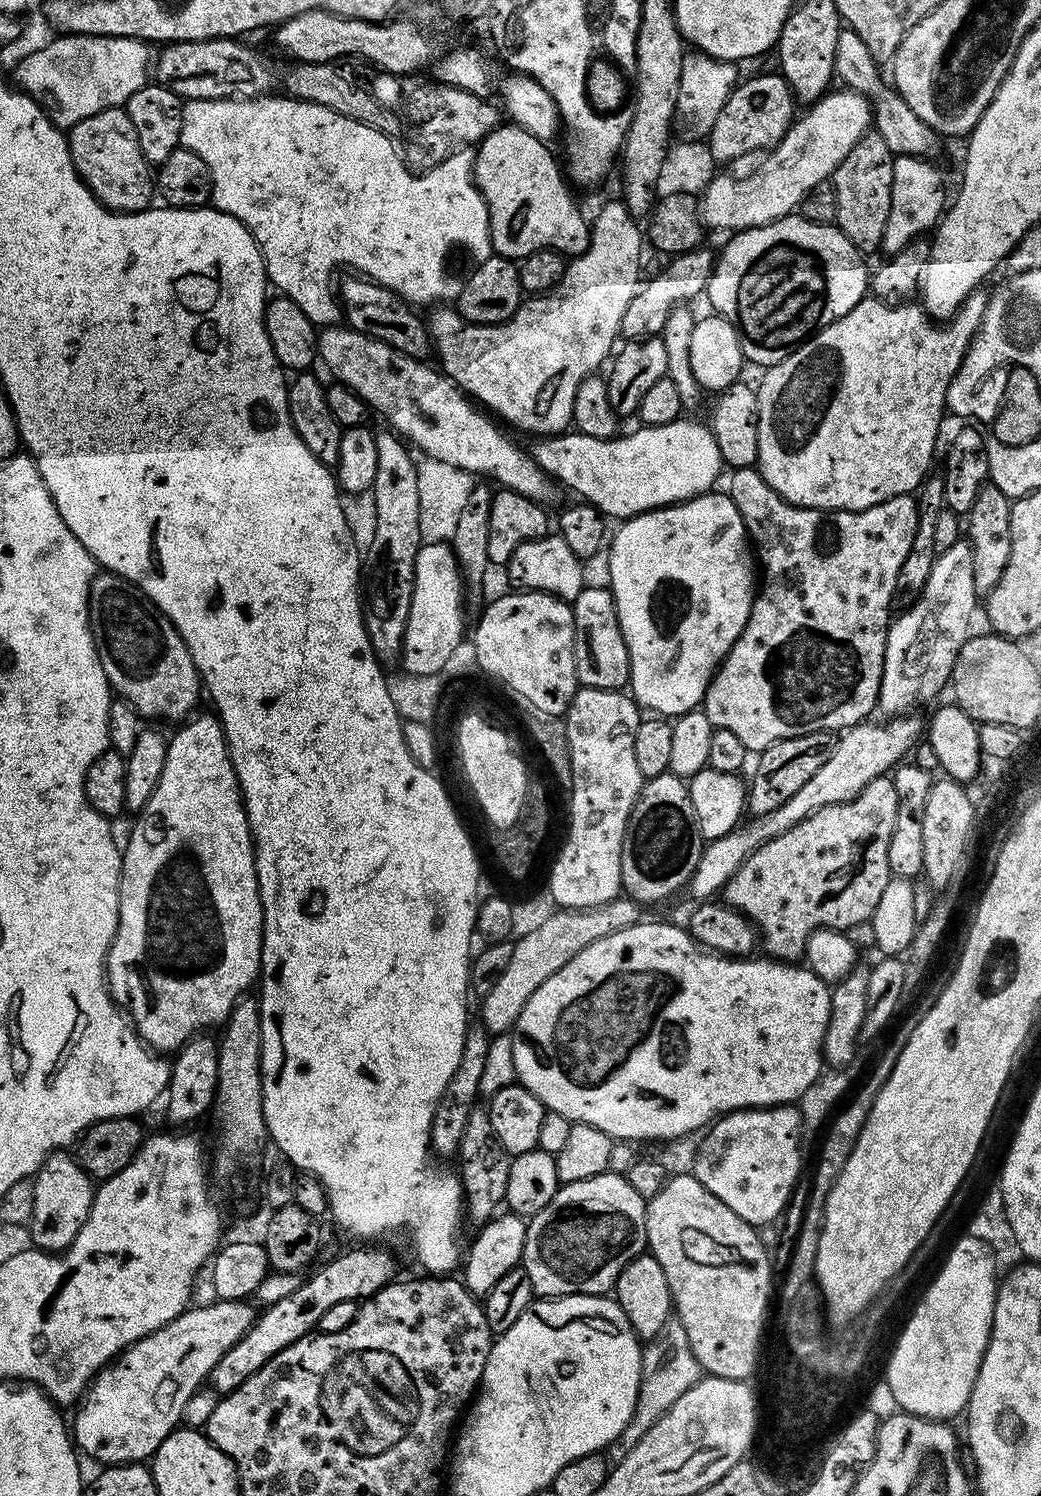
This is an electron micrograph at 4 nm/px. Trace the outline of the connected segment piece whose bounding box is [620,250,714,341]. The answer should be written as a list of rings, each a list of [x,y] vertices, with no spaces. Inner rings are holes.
[[[702,251],[684,252],[669,259],[667,261],[669,264],[649,284],[647,281],[641,287],[630,302],[630,306],[626,306],[626,314],[622,314],[620,336],[625,341],[659,337],[666,326],[666,318],[670,318],[672,311],[685,302],[692,302],[688,300],[694,299],[699,292],[701,295],[707,289],[708,280],[712,277],[714,256],[713,253]]]

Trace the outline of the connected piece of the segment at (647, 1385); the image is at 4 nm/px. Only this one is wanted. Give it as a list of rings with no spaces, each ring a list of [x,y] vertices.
[[[673,1312],[667,1316],[659,1335],[647,1341],[641,1349],[641,1376],[634,1414],[622,1433],[614,1438],[613,1442],[608,1443],[603,1451],[602,1455],[608,1468],[616,1468],[626,1455],[634,1450],[646,1431],[650,1430],[650,1426],[701,1378],[702,1369],[689,1348],[681,1319]]]

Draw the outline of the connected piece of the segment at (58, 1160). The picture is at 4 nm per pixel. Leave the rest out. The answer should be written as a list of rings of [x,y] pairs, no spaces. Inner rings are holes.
[[[57,1150],[44,1159],[44,1165],[34,1177],[34,1214],[30,1231],[37,1249],[42,1252],[61,1253],[69,1248],[92,1209],[94,1181],[75,1155]]]

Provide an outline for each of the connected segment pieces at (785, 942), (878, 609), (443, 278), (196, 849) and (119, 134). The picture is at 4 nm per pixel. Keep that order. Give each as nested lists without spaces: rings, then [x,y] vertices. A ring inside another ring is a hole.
[[[885,774],[874,778],[874,782],[870,782],[862,790],[862,794],[855,796],[850,802],[845,804],[831,804],[830,806],[822,806],[816,812],[811,812],[807,818],[798,822],[794,826],[790,826],[788,830],[782,834],[778,834],[778,838],[774,838],[770,842],[766,842],[762,846],[758,846],[750,853],[742,863],[739,870],[728,879],[722,891],[723,903],[729,904],[731,908],[739,908],[753,924],[756,925],[759,935],[762,937],[762,948],[764,948],[769,957],[775,958],[781,962],[796,962],[805,955],[807,940],[812,932],[819,928],[833,928],[839,930],[851,930],[855,924],[871,921],[874,914],[874,906],[878,906],[878,898],[882,898],[882,890],[887,886],[889,877],[892,876],[890,870],[890,862],[888,855],[890,854],[890,834],[894,834],[894,818],[898,814],[898,790],[894,790],[894,782],[892,776]]]
[[[759,467],[738,468],[731,473],[726,495],[738,506],[738,514],[742,514],[744,529],[748,531],[751,547],[754,549],[758,568],[764,571],[764,581],[759,581],[755,593],[750,618],[742,630],[734,646],[724,655],[724,660],[716,669],[716,675],[708,683],[708,689],[702,701],[702,711],[710,718],[713,728],[731,730],[750,751],[763,752],[774,742],[785,740],[791,736],[801,736],[811,732],[839,733],[841,730],[853,728],[855,724],[867,721],[876,708],[876,700],[880,696],[880,683],[884,673],[884,655],[888,641],[888,625],[893,615],[896,598],[898,570],[902,570],[902,562],[906,562],[906,554],[910,554],[910,546],[914,546],[914,534],[918,530],[920,505],[911,495],[895,496],[878,506],[870,506],[861,512],[834,512],[827,515],[819,508],[799,508],[786,502],[760,476]]]
[[[269,94],[266,96],[254,96],[251,98],[233,98],[230,100],[190,100],[184,104],[182,114],[182,134],[180,143],[183,147],[194,150],[206,162],[206,166],[212,171],[212,199],[211,203],[221,212],[230,214],[250,230],[254,242],[259,246],[264,259],[264,275],[268,283],[277,293],[286,295],[310,318],[310,322],[317,326],[336,326],[342,320],[342,308],[338,303],[337,293],[328,284],[320,280],[312,280],[319,272],[328,272],[331,268],[340,268],[345,264],[348,270],[356,274],[363,274],[367,279],[375,280],[384,288],[395,292],[401,300],[409,305],[432,304],[437,302],[455,301],[461,281],[448,276],[448,255],[452,248],[465,248],[468,252],[481,252],[481,257],[487,258],[493,255],[491,244],[491,230],[488,229],[487,203],[476,189],[476,181],[472,179],[473,157],[468,156],[467,151],[456,150],[445,158],[444,162],[436,169],[430,170],[424,176],[417,176],[400,161],[396,148],[392,145],[393,137],[387,132],[379,132],[365,124],[358,124],[355,120],[347,120],[344,116],[337,116],[326,106],[312,104],[309,100],[289,98],[284,94]],[[296,272],[302,279],[296,284]]]
[[[196,714],[187,722],[181,723],[176,733],[171,733],[168,741],[168,753],[166,754],[166,766],[162,770],[162,778],[158,778],[158,786],[154,786],[154,794],[150,794],[150,802],[146,802],[146,806],[135,817],[136,825],[132,828],[132,833],[128,836],[128,845],[125,843],[122,848],[122,859],[120,861],[120,917],[118,918],[118,926],[116,933],[112,939],[112,945],[108,951],[108,963],[106,965],[106,979],[108,982],[108,990],[112,993],[112,999],[117,1005],[130,1017],[130,1023],[136,1030],[137,1036],[148,1045],[149,1049],[155,1050],[160,1054],[175,1053],[190,1037],[203,1033],[205,1030],[212,1030],[212,1027],[223,1025],[228,1019],[228,1015],[232,1012],[232,1008],[245,995],[244,992],[248,987],[255,985],[260,978],[260,959],[262,958],[262,942],[264,941],[264,911],[262,910],[262,898],[260,897],[260,887],[258,886],[258,874],[256,873],[256,850],[252,842],[252,831],[248,825],[248,815],[244,809],[244,795],[240,793],[240,783],[236,777],[236,771],[232,765],[232,759],[228,753],[228,744],[224,741],[224,726],[220,723],[215,715],[200,716]]]
[[[123,107],[82,118],[66,135],[77,174],[109,212],[143,212],[153,203],[154,172],[138,146],[138,130]]]

